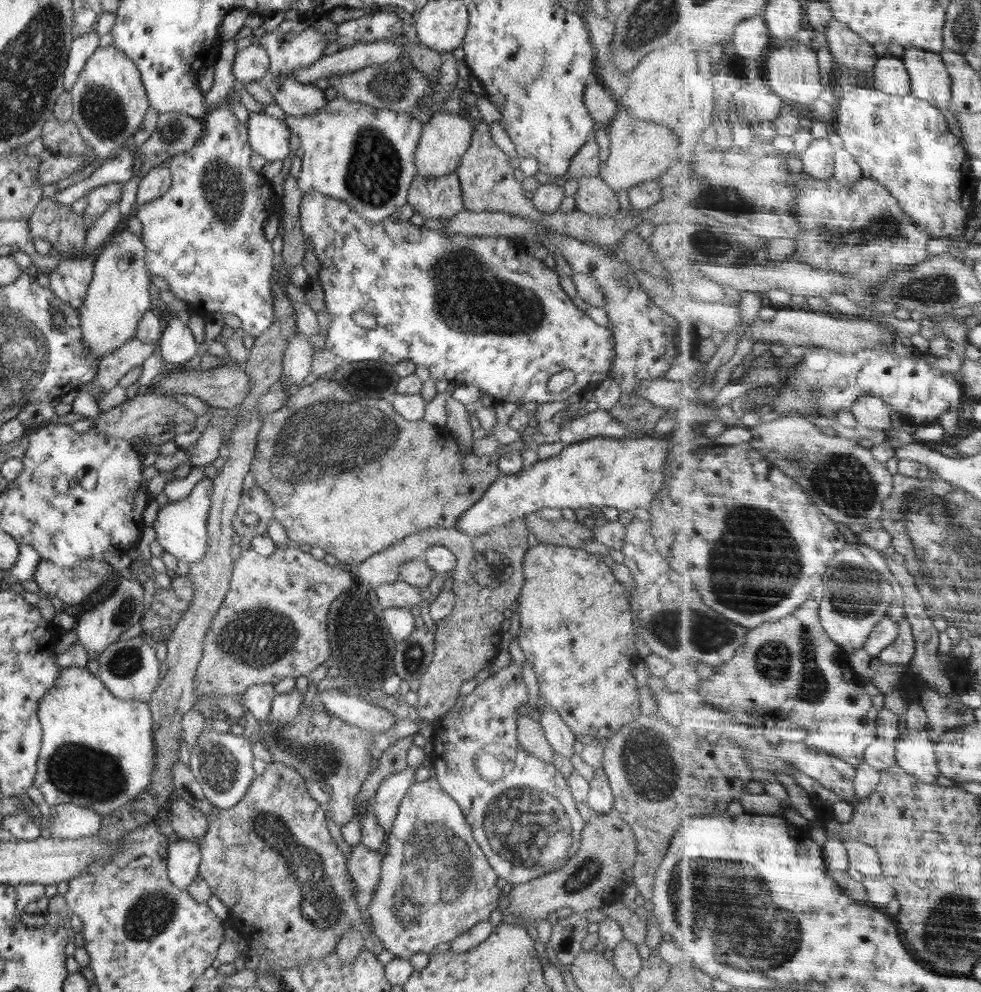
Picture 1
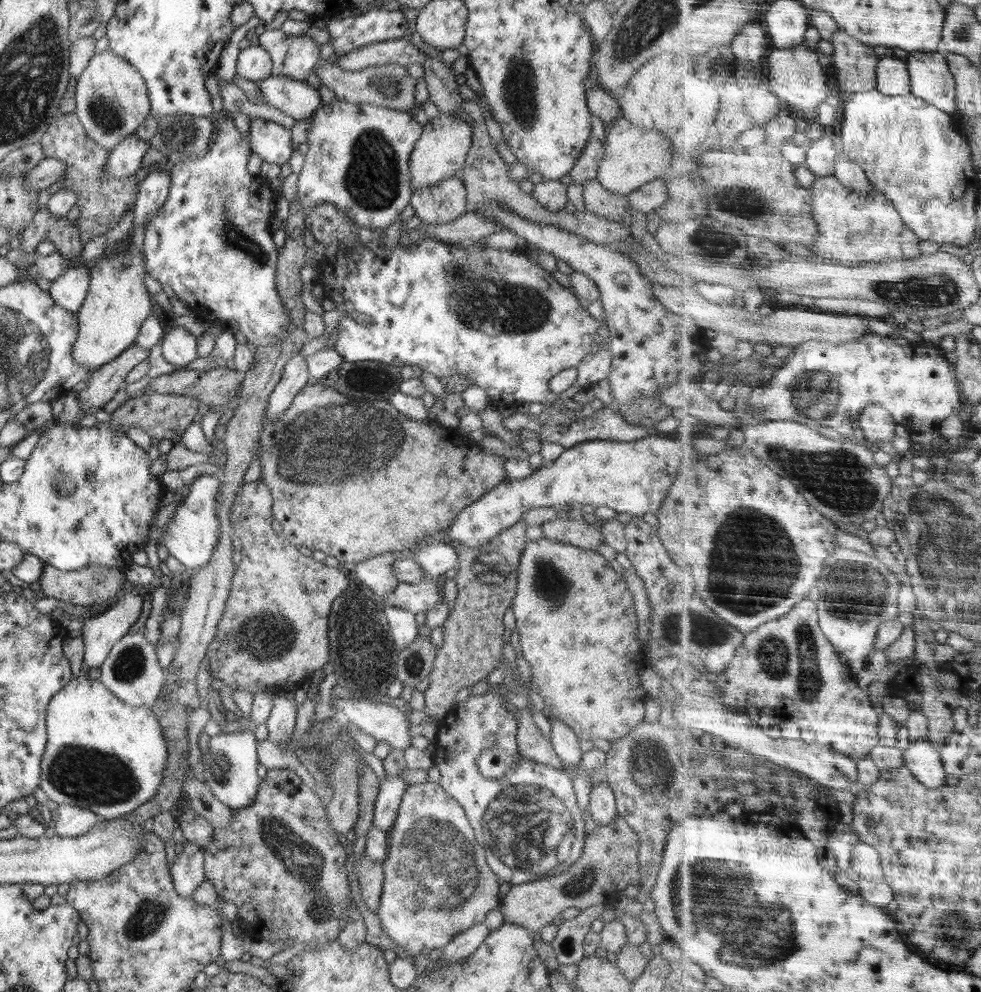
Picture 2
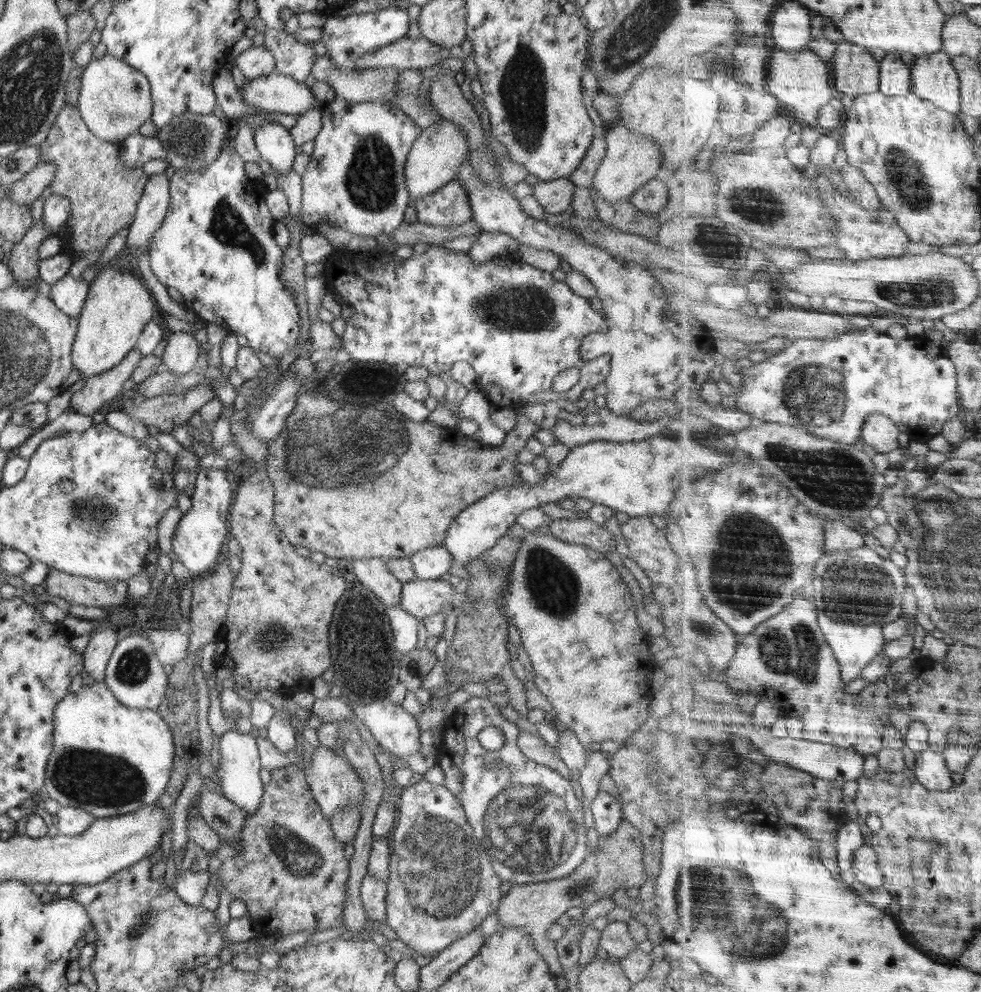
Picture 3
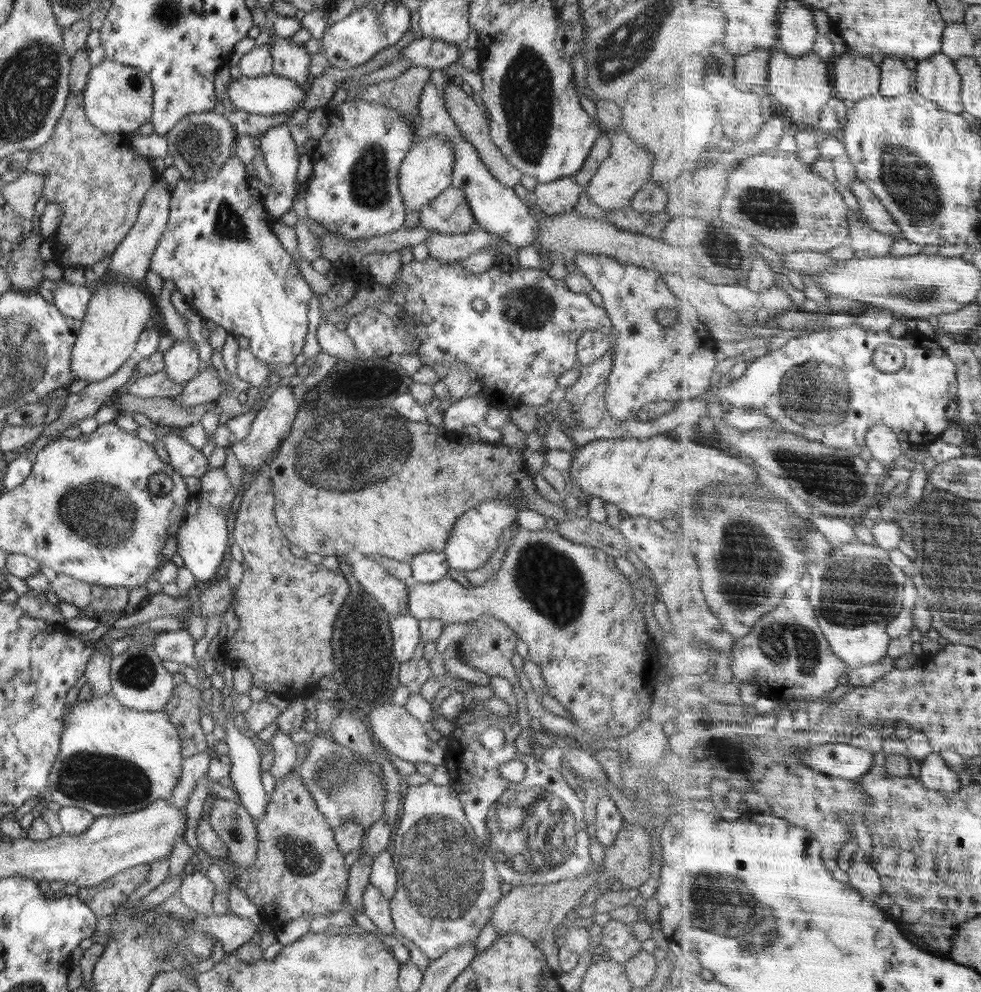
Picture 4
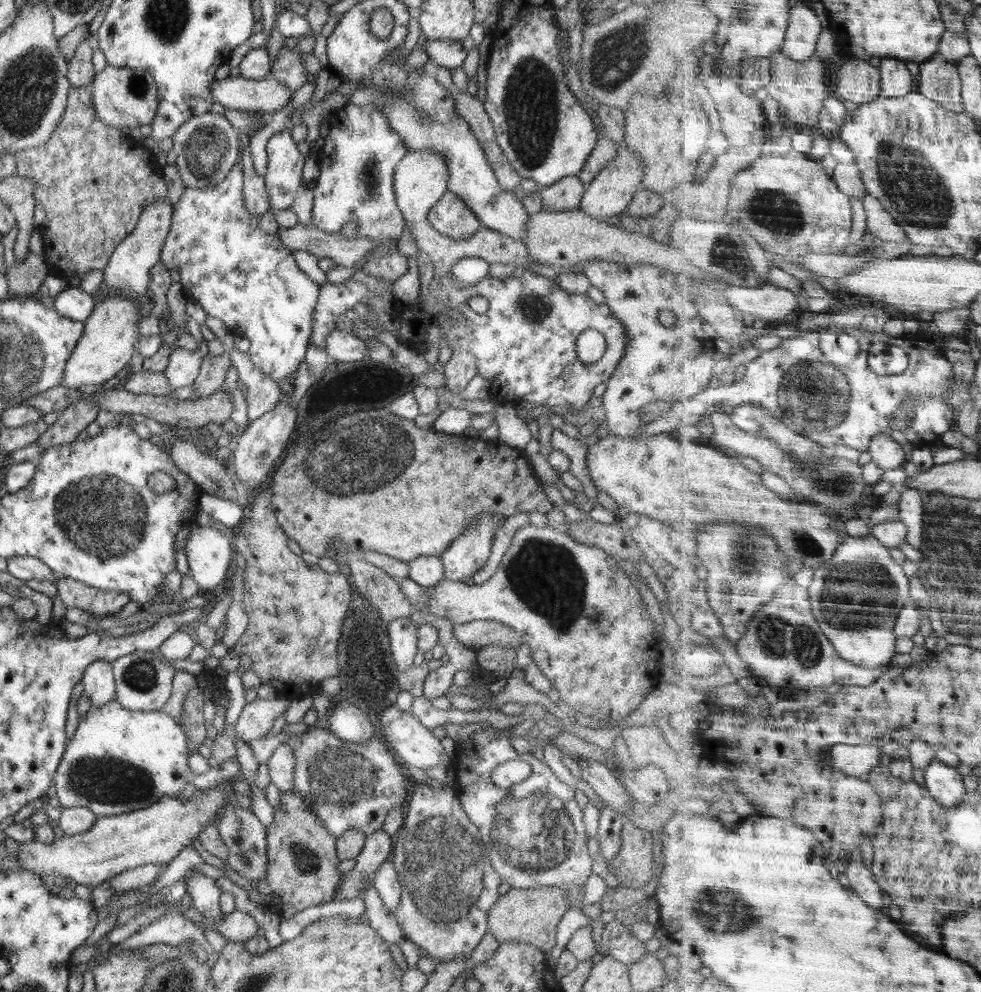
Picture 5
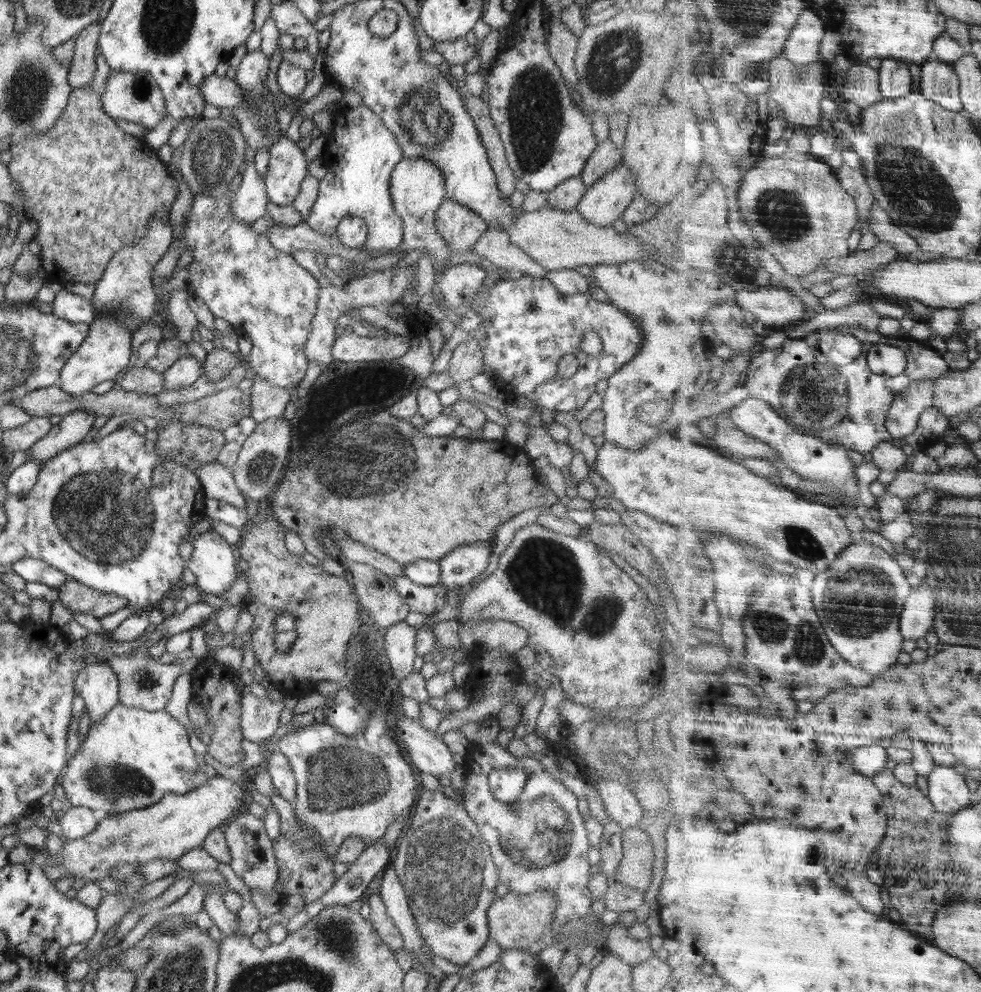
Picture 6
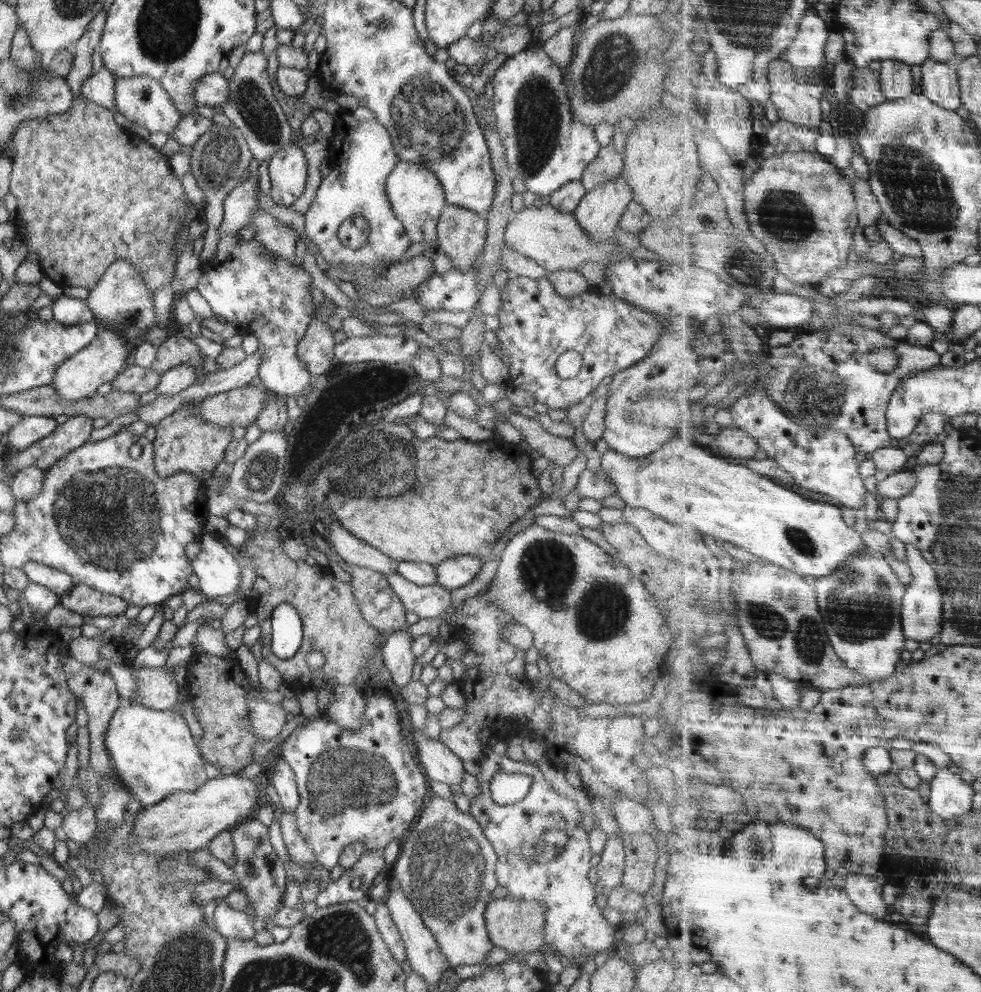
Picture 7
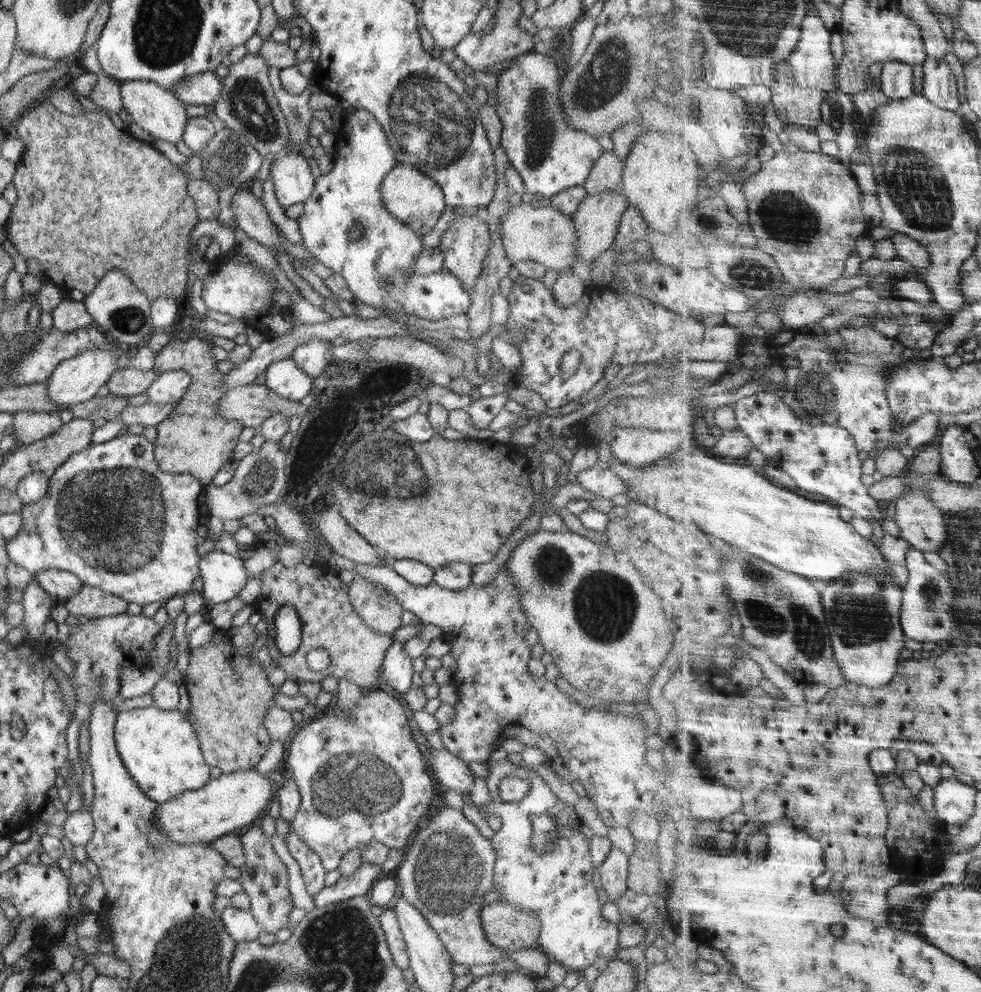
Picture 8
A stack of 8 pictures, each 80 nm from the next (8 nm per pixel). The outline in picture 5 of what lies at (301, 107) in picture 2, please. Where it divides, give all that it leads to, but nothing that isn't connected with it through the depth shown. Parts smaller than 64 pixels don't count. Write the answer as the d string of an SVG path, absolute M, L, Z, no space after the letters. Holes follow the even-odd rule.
M240 75L213 80L211 93L215 102L226 108L255 114L260 112L265 116L286 108L293 94L271 75L260 80L248 80Z

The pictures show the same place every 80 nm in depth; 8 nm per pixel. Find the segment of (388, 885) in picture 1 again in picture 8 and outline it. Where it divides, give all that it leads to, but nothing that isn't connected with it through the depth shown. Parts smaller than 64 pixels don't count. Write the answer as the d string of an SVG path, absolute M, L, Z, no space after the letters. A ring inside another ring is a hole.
M449 805L442 806L410 840L412 844L404 851L405 859L395 868L392 877L399 885L400 896L435 929L453 962L471 967L508 960L504 956L506 953L510 956L510 951L486 940L480 920L484 894L495 888L496 854L491 840L484 838L461 810Z

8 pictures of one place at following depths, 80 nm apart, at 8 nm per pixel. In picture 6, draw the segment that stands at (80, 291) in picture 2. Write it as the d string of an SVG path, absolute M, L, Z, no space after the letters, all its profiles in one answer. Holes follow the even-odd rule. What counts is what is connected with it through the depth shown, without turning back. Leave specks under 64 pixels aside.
M66 289L56 294L52 308L56 316L73 323L90 324L98 312L90 300L72 294Z

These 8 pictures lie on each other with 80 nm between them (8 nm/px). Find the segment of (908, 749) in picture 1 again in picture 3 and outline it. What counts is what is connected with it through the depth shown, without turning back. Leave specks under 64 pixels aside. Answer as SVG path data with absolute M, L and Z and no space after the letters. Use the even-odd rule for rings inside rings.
M926 750L919 752L915 756L917 778L926 786L926 788L935 791L945 791L956 788L954 774L950 770L945 753L936 752L936 750Z

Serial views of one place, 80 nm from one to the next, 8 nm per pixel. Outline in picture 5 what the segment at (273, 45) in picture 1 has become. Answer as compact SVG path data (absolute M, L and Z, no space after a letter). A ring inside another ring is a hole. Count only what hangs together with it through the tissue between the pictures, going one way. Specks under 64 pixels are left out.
M286 45L279 50L270 74L292 92L302 88L312 79L301 59L300 52L296 48L288 49Z

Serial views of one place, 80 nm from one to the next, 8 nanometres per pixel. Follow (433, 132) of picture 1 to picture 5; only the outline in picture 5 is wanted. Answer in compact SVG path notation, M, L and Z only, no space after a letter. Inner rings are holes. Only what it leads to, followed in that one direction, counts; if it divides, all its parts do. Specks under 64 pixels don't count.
M432 149L406 151L394 171L393 187L396 202L398 208L402 211L402 216L404 216L405 225L410 228L418 250L425 253L434 266L434 278L429 286L430 296L434 296L440 302L438 298L438 294L440 294L440 278L450 275L452 266L465 257L482 258L490 265L498 263L511 264L515 266L518 272L532 272L549 279L554 279L560 275L561 268L538 265L531 260L522 242L494 230L483 227L482 230L478 230L474 236L470 236L466 240L452 240L452 238L448 238L448 236L444 236L430 227L430 223L428 223L429 210L448 191L448 179L449 172L445 158Z

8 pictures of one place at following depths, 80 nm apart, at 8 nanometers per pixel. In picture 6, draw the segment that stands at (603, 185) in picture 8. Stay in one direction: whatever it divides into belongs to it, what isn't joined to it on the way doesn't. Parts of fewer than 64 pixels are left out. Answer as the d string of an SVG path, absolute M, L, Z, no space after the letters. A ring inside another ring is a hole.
M609 138L597 143L592 156L586 161L580 174L582 182L589 187L609 170L623 162L623 153Z

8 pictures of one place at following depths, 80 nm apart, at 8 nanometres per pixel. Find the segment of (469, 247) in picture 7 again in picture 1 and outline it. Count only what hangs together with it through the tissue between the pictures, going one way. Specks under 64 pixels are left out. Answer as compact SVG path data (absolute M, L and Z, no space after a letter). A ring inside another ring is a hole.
M455 172L433 179L415 175L408 191L407 203L413 206L415 212L420 216L424 216L426 220L450 219L464 209L461 194L459 178Z

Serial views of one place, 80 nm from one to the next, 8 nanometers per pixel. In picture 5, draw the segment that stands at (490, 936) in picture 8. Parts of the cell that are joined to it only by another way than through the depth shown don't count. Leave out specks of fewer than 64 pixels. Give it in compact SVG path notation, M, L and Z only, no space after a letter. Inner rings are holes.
M511 887L506 894L499 895L488 911L489 932L499 943L516 941L531 944L548 956L556 944L557 924L569 910L570 903L565 890L560 887Z

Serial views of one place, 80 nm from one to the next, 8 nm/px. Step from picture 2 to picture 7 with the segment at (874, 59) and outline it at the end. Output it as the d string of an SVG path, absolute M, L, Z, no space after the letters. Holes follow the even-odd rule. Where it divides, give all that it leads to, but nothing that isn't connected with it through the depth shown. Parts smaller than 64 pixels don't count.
M868 68L858 69L853 72L855 79L852 91L849 91L851 102L865 113L874 106L887 101L887 96L881 84L881 71Z

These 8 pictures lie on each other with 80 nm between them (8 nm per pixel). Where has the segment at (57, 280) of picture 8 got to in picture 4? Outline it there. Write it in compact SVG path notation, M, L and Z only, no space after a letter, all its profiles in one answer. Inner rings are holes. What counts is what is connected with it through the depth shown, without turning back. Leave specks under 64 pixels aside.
M77 92L67 98L62 116L58 119L52 136L36 150L31 151L27 170L45 176L41 190L49 202L62 205L64 215L60 227L51 241L54 243L54 262L60 264L65 271L68 268L81 267L86 269L94 264L108 259L115 252L118 244L134 227L138 211L144 196L154 181L160 177L150 167L150 160L137 154L129 145L129 139L123 134L106 134L98 130L83 111L83 92Z

